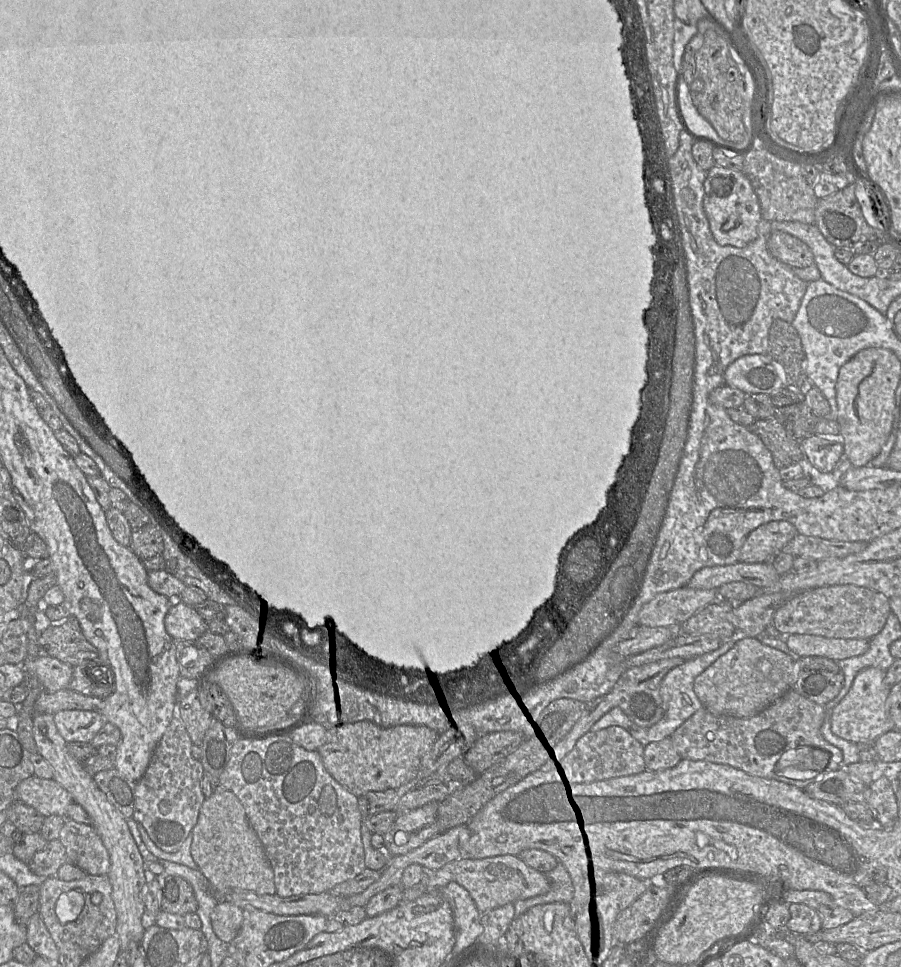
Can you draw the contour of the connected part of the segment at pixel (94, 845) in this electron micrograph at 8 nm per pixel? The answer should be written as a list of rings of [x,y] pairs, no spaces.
[[[66,819],[59,834],[65,848],[67,863],[82,869],[87,875],[107,875],[110,856],[92,825]]]

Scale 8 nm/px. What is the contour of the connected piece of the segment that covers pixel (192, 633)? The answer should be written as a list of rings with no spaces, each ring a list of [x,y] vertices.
[[[180,600],[172,601],[164,620],[165,630],[173,640],[197,641],[208,631],[206,623],[194,607]]]

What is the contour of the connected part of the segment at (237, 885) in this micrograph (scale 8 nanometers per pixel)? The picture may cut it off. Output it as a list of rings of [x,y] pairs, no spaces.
[[[218,785],[214,793],[205,798],[192,832],[191,855],[213,892],[225,894],[248,890],[257,894],[276,894],[274,872],[264,847],[232,791]]]

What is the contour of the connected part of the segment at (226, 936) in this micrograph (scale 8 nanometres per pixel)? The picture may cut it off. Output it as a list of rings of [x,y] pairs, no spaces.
[[[220,901],[211,913],[211,923],[216,936],[230,944],[238,934],[243,921],[243,909],[227,901]]]

